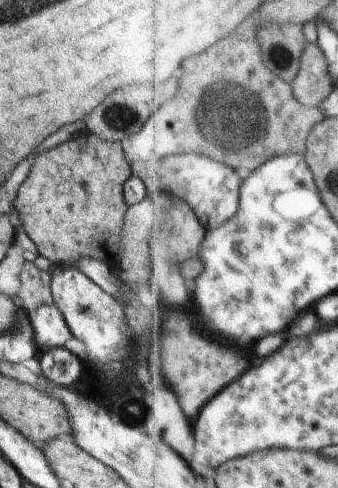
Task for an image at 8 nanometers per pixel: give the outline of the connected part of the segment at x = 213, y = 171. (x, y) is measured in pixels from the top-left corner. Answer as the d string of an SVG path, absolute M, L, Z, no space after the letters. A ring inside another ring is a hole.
M196 153L177 154L164 161L152 161L145 163L134 163L130 167L130 175L143 182L146 194L152 195L169 194L174 198L182 199L198 215L200 223L206 229L218 229L218 225L224 225L234 213L239 211L241 199L240 177L236 171L228 165L222 165L220 161L208 159Z

